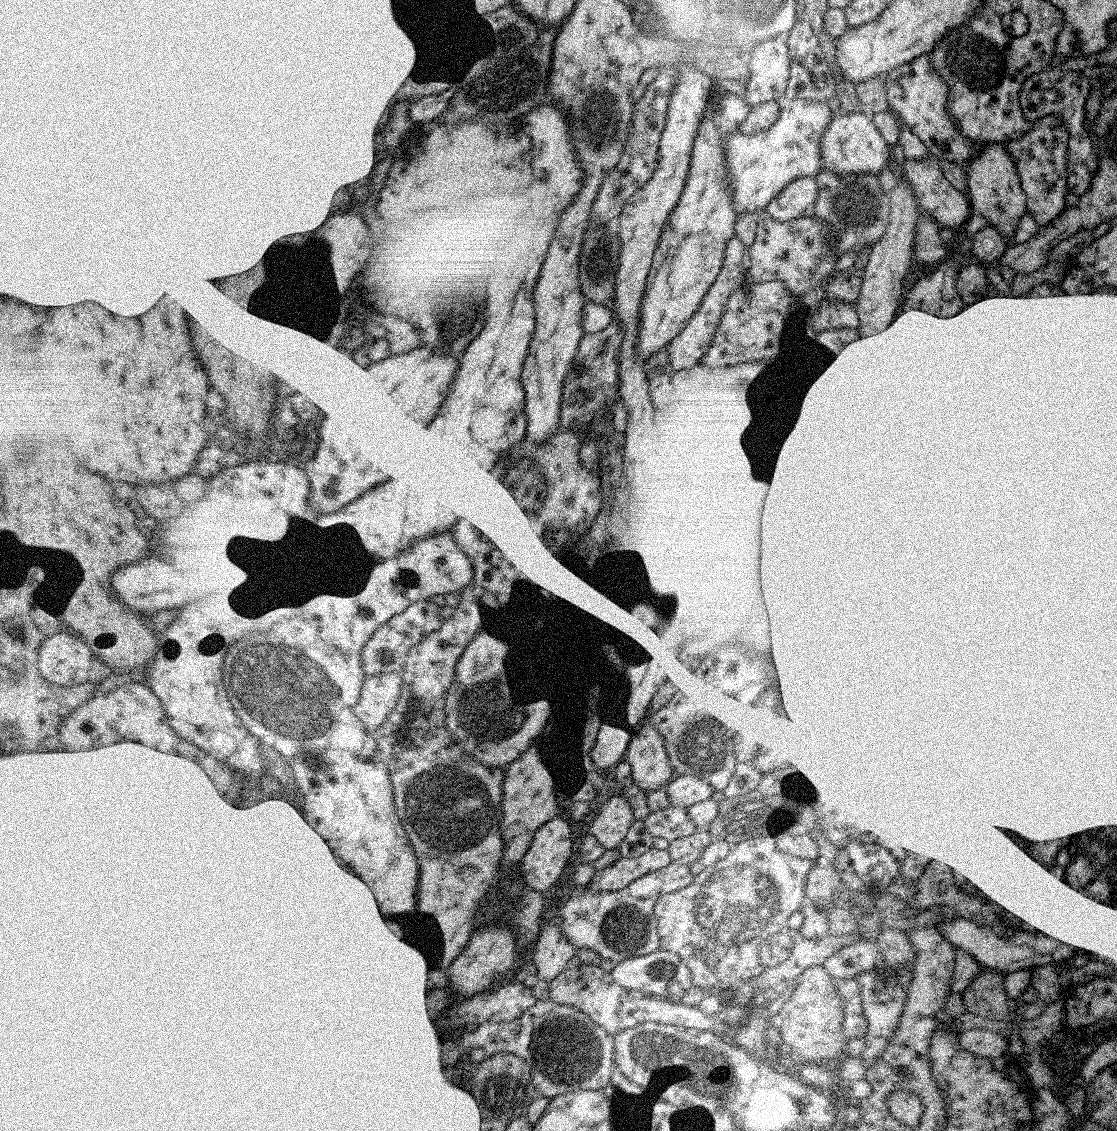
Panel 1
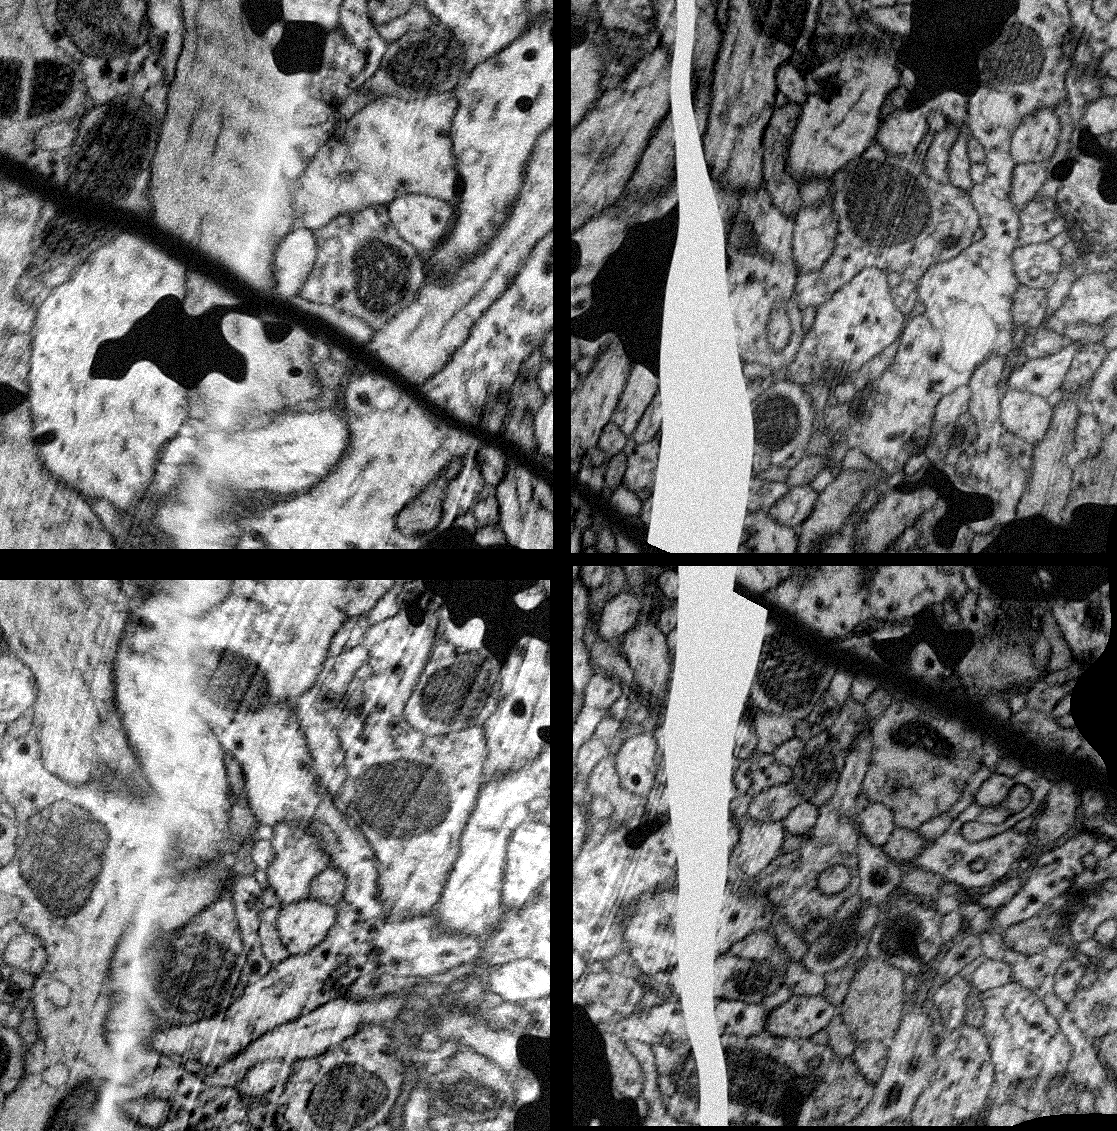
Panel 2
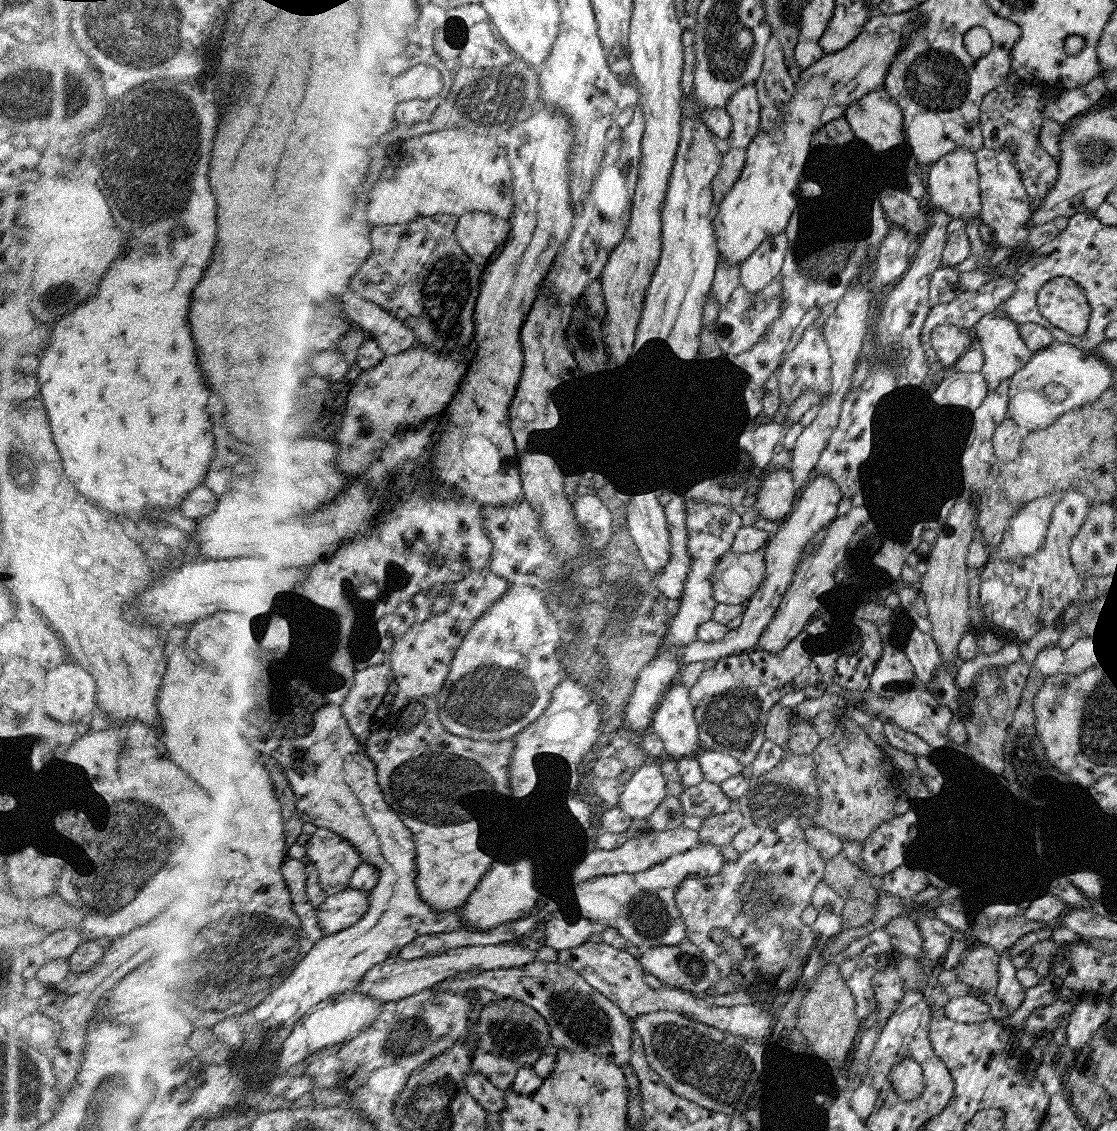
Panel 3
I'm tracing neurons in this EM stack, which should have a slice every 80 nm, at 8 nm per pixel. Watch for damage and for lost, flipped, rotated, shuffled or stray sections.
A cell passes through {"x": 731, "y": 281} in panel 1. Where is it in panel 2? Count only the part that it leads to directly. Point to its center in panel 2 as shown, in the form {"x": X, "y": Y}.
{"x": 642, "y": 385}

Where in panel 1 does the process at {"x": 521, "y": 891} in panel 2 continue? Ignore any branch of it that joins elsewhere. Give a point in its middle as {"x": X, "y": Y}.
{"x": 543, "y": 865}

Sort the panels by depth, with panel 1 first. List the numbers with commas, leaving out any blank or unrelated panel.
1, 3, 2

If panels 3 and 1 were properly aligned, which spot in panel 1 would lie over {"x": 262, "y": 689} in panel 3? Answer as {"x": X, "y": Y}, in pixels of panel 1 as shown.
{"x": 271, "y": 684}

